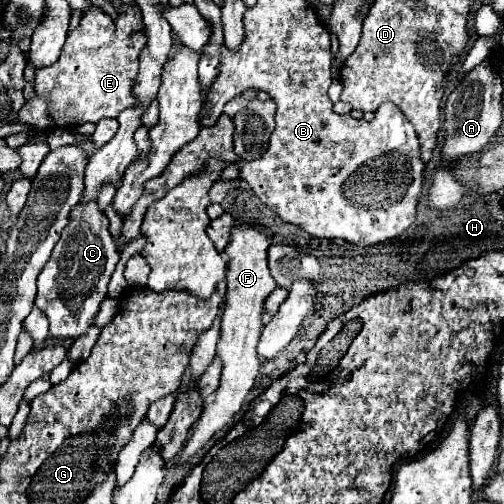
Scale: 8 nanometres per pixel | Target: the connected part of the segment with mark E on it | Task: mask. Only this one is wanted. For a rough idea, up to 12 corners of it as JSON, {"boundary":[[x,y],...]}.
{"boundary":[[87,11],[19,121],[55,131],[139,107],[145,31]]}

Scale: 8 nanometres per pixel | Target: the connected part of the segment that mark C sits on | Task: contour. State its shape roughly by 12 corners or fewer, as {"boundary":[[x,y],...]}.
{"boundary":[[95,201],[75,207],[37,277],[55,339],[93,327],[119,251]]}

